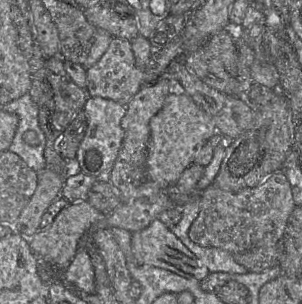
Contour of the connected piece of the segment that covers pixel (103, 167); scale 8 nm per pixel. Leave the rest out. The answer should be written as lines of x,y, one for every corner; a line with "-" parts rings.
89,97
83,111
87,118
87,129
84,138
80,142
75,159
70,161
71,168
80,170
94,178
109,175
110,180
110,171
114,166
124,139
121,121
125,116
126,106
102,97

